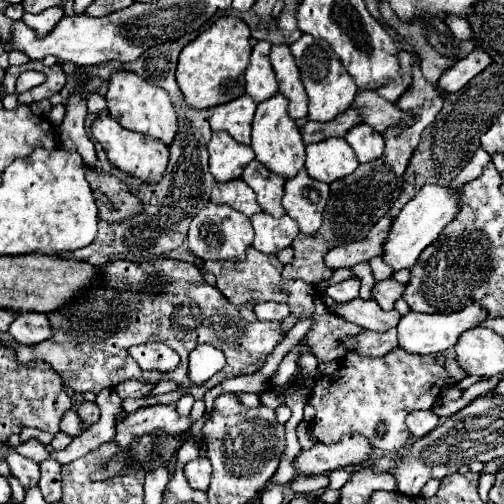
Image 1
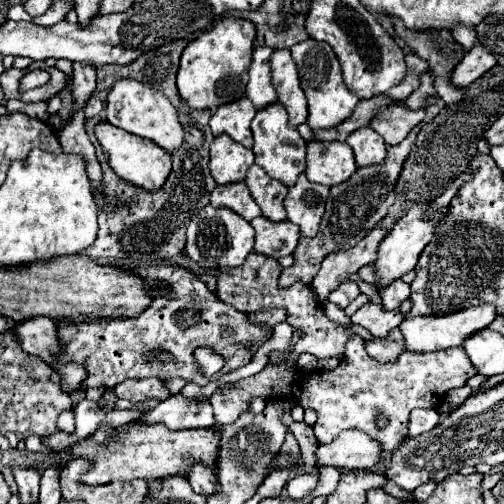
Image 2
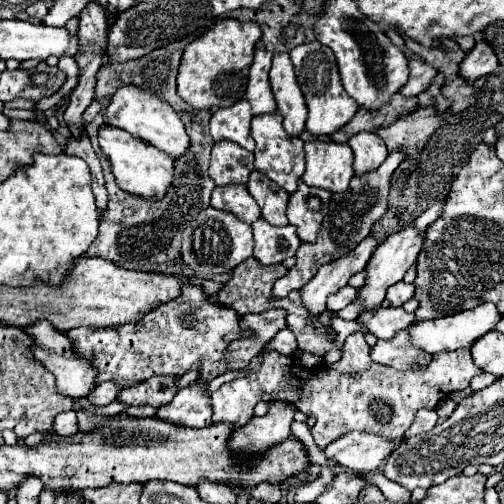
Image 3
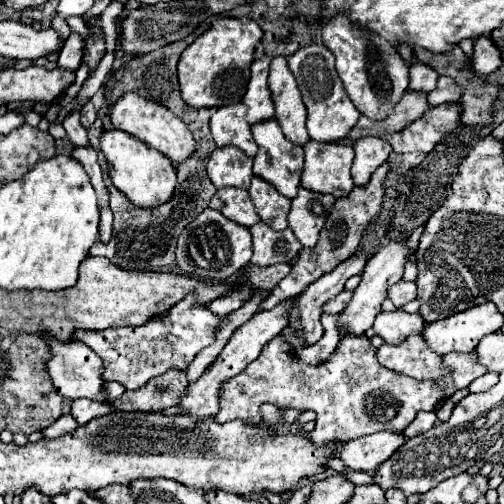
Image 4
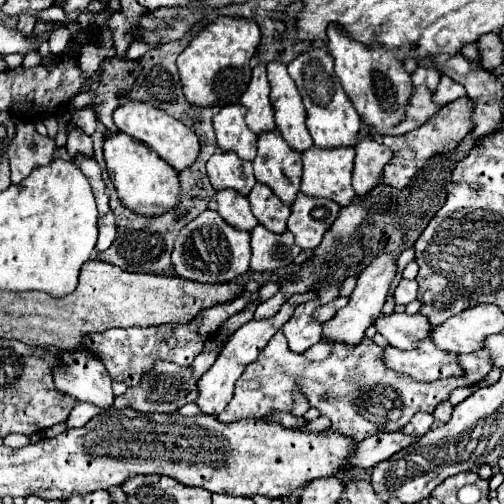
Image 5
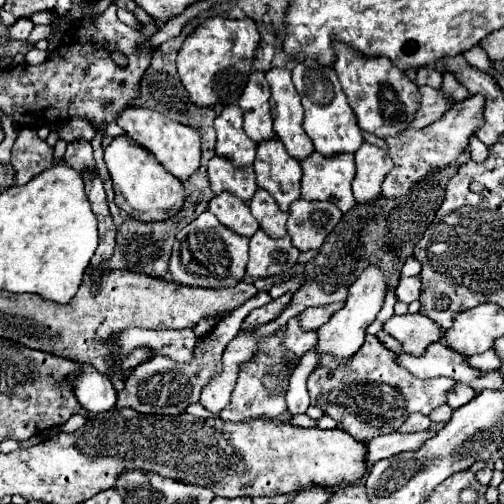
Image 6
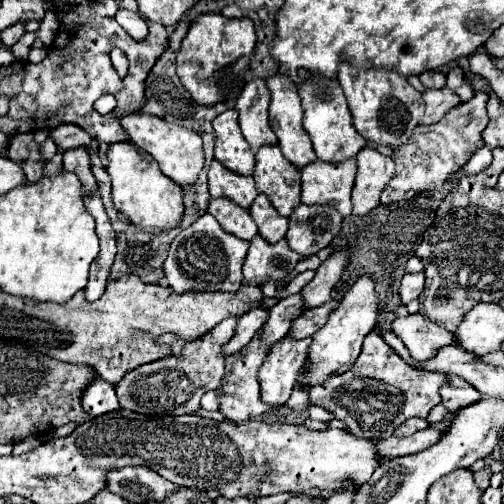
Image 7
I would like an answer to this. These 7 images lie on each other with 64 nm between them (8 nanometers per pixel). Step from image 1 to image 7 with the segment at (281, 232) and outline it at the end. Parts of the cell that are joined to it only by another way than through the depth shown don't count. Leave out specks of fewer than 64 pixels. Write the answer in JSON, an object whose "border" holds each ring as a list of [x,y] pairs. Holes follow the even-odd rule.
{"border":[[[254,236],[242,274],[248,284],[262,286],[264,282],[284,280],[294,270],[298,260],[300,256],[288,248],[286,240],[280,240],[278,244],[268,244],[262,236]]]}

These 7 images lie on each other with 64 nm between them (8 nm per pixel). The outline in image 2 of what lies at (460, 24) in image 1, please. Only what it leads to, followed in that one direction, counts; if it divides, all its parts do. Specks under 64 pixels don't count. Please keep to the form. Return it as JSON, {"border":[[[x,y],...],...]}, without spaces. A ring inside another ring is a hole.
{"border":[[[456,26],[454,32],[452,32],[452,36],[454,36],[454,40],[456,40],[458,44],[462,44],[466,50],[470,50],[470,48],[474,46],[474,42],[476,42],[476,32],[470,30],[470,28],[464,28],[464,26]]]}

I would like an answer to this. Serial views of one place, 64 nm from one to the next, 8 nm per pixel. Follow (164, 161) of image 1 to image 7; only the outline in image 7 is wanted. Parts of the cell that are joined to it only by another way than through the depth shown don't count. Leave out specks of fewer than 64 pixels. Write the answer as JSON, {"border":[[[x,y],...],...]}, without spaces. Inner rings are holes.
{"border":[[[130,142],[112,144],[108,148],[108,174],[112,178],[114,208],[124,214],[130,224],[144,228],[144,232],[162,232],[180,224],[180,218],[184,216],[182,188],[170,178],[164,178],[152,156]]]}

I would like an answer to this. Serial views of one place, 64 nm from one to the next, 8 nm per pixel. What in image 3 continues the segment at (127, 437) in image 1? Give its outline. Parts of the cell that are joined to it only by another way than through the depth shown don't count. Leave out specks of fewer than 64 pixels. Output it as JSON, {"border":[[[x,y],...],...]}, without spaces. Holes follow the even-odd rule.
{"border":[[[196,380],[182,388],[168,406],[158,408],[158,418],[186,426],[212,424],[212,400],[208,396],[208,382]]]}

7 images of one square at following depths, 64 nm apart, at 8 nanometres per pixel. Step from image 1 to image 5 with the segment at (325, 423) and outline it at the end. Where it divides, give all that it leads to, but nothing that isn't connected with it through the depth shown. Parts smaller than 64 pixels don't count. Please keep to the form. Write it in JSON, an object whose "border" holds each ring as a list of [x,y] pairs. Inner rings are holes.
{"border":[[[282,332],[272,336],[272,340],[264,346],[256,362],[244,368],[242,376],[236,380],[234,398],[220,412],[220,422],[236,422],[242,418],[266,420],[272,412],[290,412],[292,410],[292,390],[298,386],[310,400],[310,406],[318,408],[322,416],[332,420],[330,430],[340,432],[344,436],[354,438],[356,442],[376,434],[376,432],[392,432],[402,430],[408,420],[420,410],[432,414],[434,408],[448,400],[454,388],[472,386],[482,380],[492,368],[492,358],[486,350],[458,356],[460,366],[466,370],[464,378],[444,378],[436,382],[416,382],[410,376],[392,372],[382,358],[380,346],[372,338],[364,338],[358,348],[344,348],[336,344],[326,360],[308,362],[302,354],[294,354]]]}

